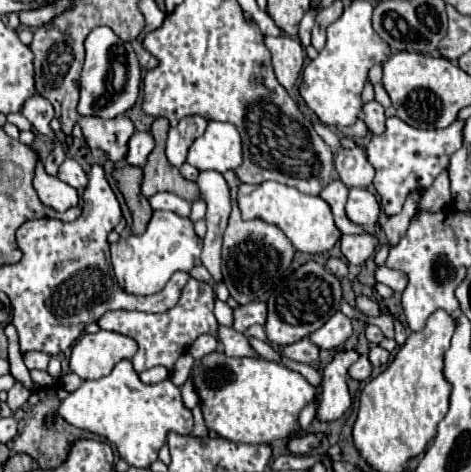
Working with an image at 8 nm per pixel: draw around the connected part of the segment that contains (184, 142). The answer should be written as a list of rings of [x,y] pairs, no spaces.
[[[194,114],[194,116],[182,118],[178,122],[178,126],[170,128],[168,142],[166,142],[166,156],[168,156],[170,164],[182,166],[186,162],[186,152],[188,152],[190,144],[204,134],[206,126],[208,126],[208,120]]]

